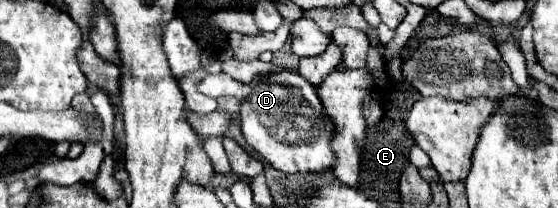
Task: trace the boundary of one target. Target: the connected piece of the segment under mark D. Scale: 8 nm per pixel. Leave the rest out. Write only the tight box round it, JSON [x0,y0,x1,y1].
[199,71,335,173]

